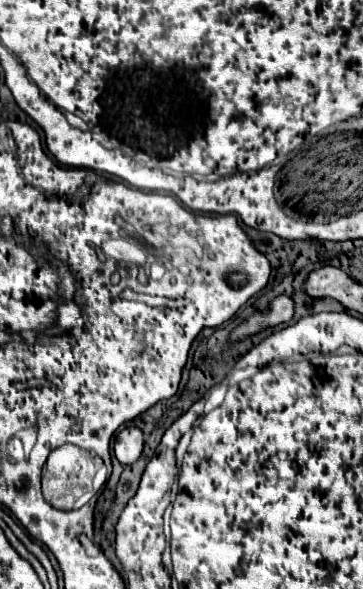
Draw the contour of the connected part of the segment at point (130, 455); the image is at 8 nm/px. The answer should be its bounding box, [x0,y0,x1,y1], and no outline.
[114,426,144,464]

